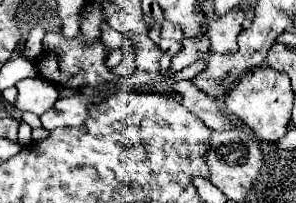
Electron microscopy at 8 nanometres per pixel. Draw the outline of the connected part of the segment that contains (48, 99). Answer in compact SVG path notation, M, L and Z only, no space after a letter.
M40 77L22 79L16 83L16 89L18 89L16 107L20 111L30 111L36 115L42 115L44 111L48 111L58 99L56 87L50 85L48 81L42 81Z

